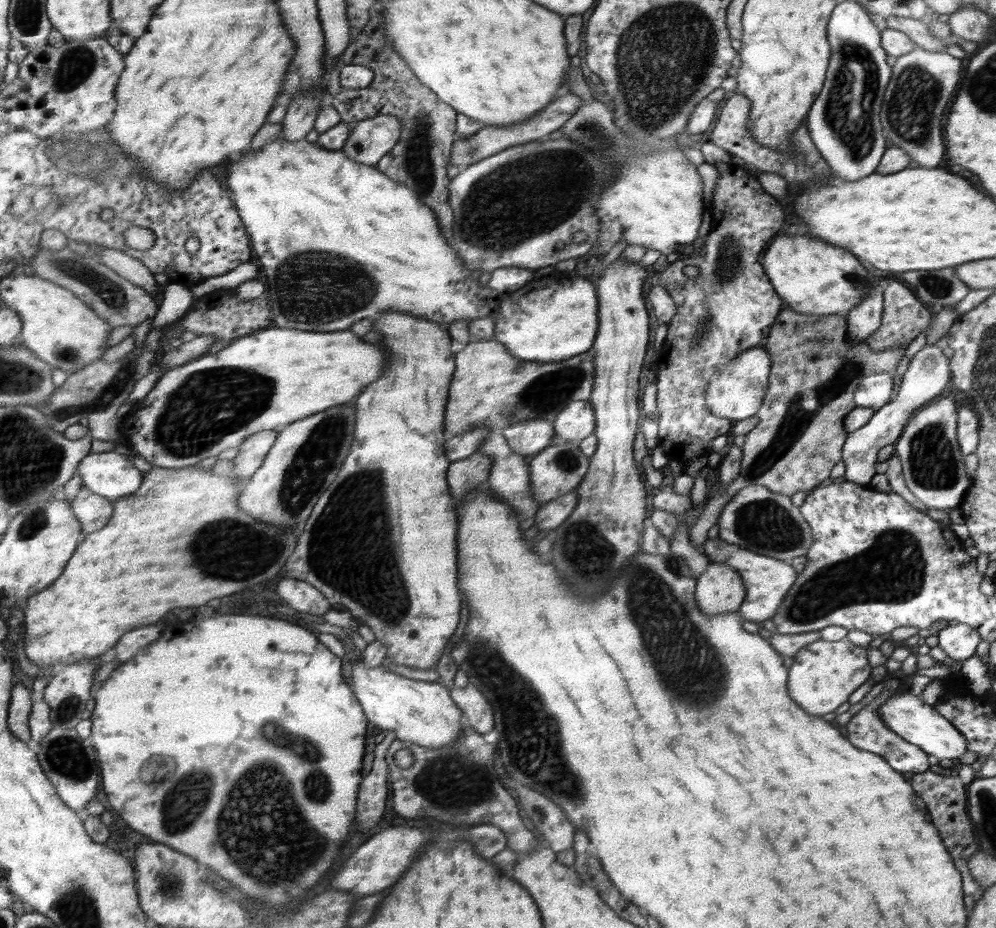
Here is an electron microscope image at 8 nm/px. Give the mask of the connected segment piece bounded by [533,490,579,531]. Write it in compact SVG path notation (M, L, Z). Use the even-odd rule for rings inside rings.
M578 490L567 492L542 505L534 517L534 528L538 530L554 530L560 526L578 504Z

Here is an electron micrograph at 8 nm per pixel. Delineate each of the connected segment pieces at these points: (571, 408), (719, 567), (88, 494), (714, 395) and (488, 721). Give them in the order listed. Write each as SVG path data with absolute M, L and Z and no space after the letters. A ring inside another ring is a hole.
M590 399L569 402L553 422L555 441L582 441L594 433L596 418Z
M709 563L697 578L694 590L697 607L704 614L740 610L746 589L740 573L727 564Z
M83 487L70 503L75 516L84 524L84 536L100 530L113 515L113 501Z
M752 347L717 368L705 388L705 401L710 413L732 422L756 415L768 388L771 364L766 349Z
M468 683L464 688L453 685L449 695L462 710L468 727L483 735L494 729L492 707L473 684Z

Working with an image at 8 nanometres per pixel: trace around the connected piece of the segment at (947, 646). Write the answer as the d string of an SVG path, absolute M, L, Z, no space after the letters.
M953 622L936 633L938 648L956 661L964 661L976 652L980 644L979 632L969 624Z

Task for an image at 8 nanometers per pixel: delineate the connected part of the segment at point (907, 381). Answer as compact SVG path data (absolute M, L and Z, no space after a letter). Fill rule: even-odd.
M936 343L933 345L927 344L912 356L908 369L903 374L896 396L892 400L890 399L888 404L875 410L868 424L855 432L847 434L842 448L841 460L847 465L853 483L869 486L873 477L877 474L874 465L877 463L880 449L895 444L914 413L920 411L923 406L932 400L940 397L940 394L944 392L944 388L949 387L951 382L949 362L950 359L946 358L946 355L942 353L942 349L936 346Z

